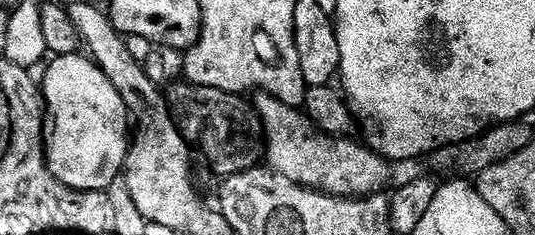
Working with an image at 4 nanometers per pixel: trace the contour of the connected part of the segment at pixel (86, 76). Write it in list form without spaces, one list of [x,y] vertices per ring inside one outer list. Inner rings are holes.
[[[63,54],[53,61],[47,65],[46,79],[40,84],[52,130],[54,126],[54,135],[48,138],[46,161],[68,188],[109,191],[126,164],[128,115],[124,100],[89,57]]]

